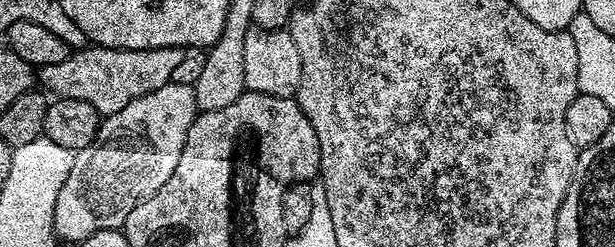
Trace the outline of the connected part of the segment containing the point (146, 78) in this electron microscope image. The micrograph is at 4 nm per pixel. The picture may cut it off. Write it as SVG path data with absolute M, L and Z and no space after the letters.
M100 45L77 49L61 63L44 65L38 70L37 81L48 94L56 98L85 99L101 115L121 111L133 99L157 91L157 87L171 84L173 71L181 63L184 50L177 47L157 47L156 49L106 49Z

